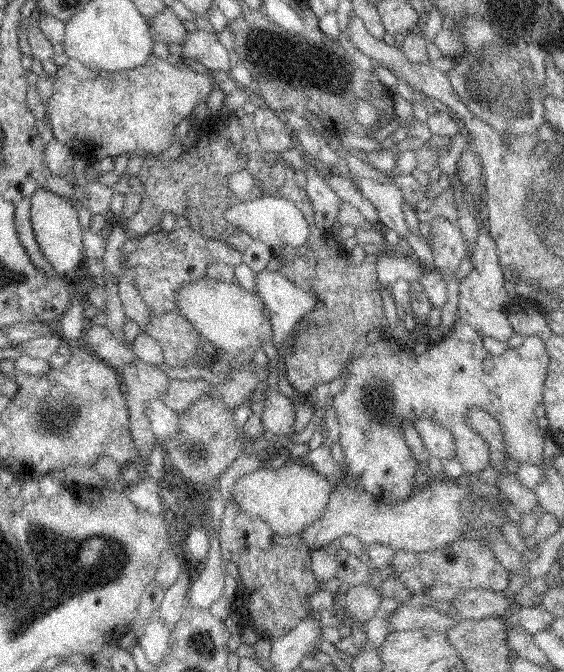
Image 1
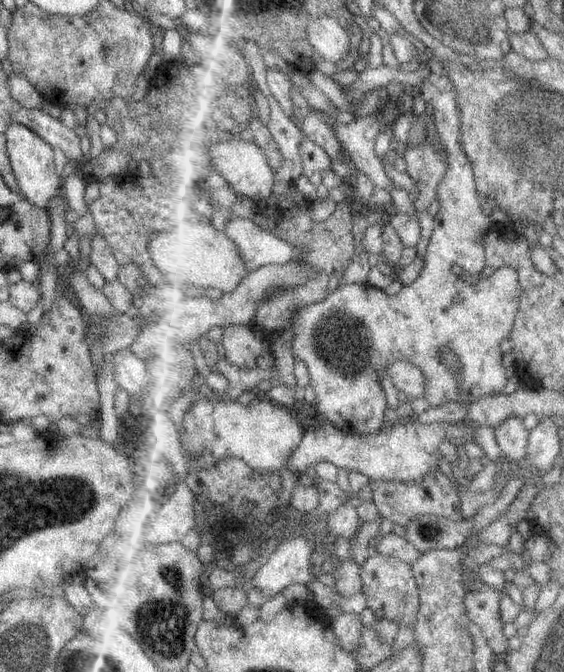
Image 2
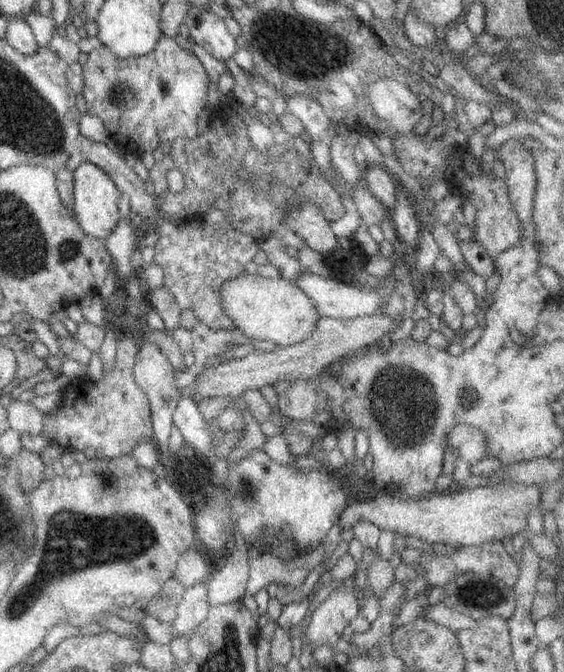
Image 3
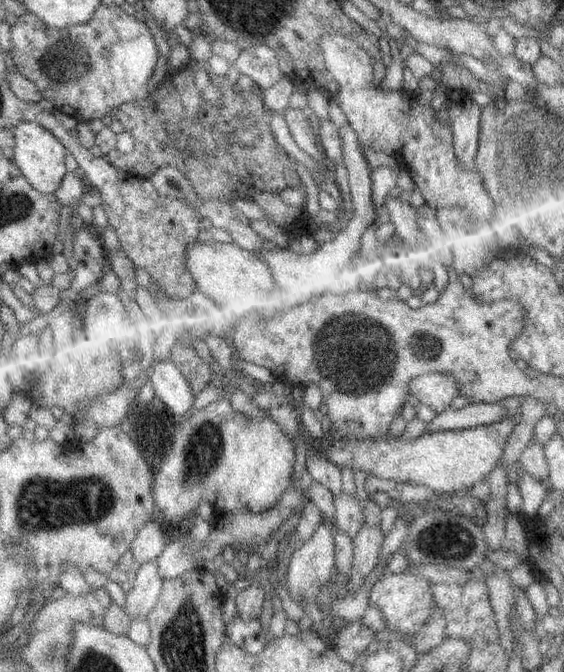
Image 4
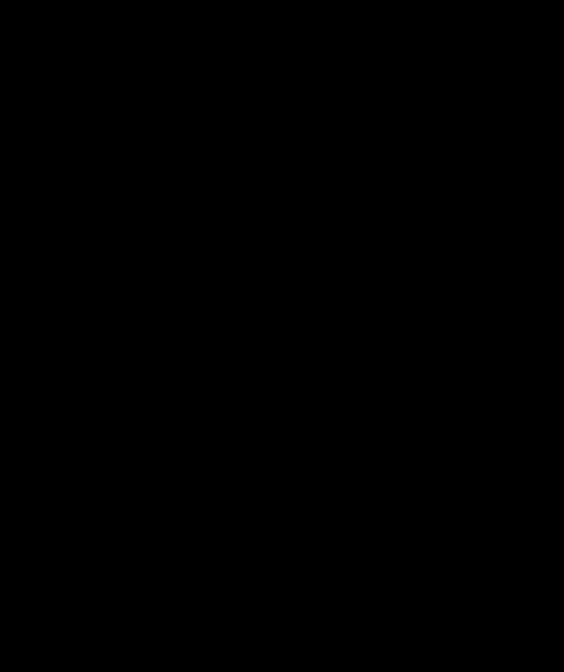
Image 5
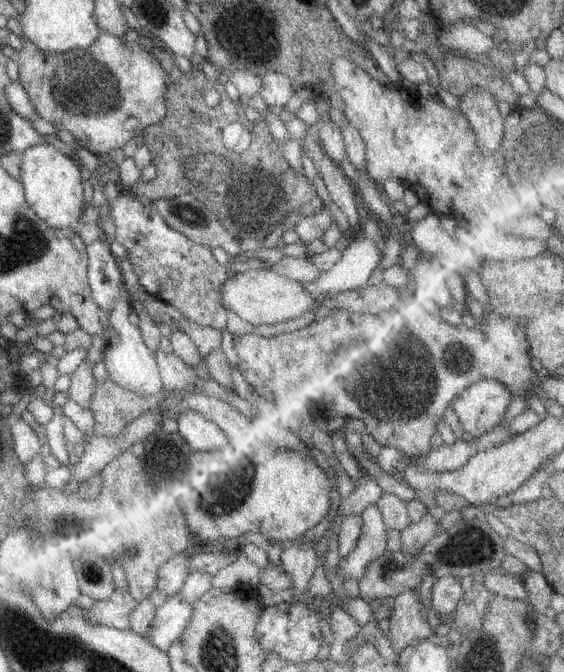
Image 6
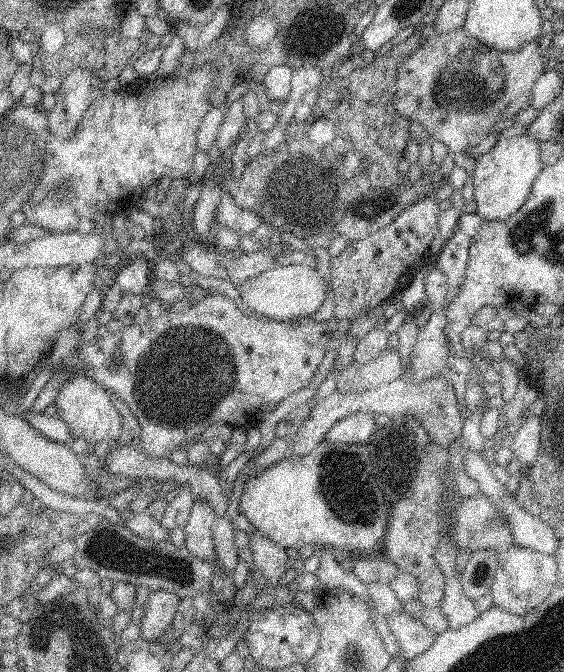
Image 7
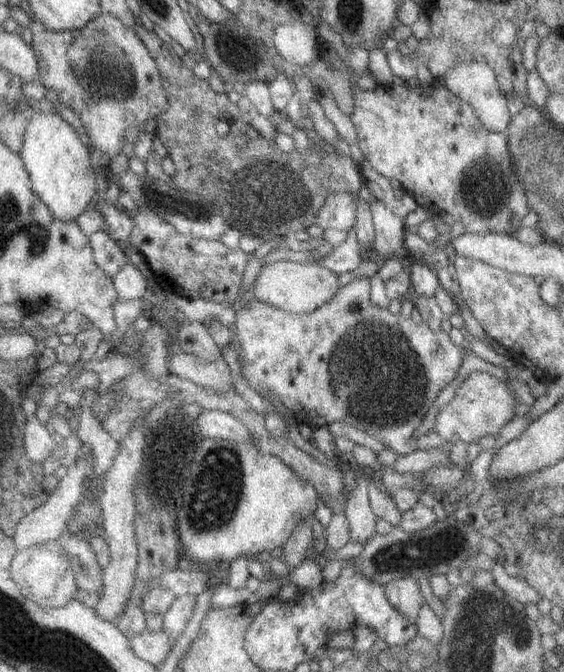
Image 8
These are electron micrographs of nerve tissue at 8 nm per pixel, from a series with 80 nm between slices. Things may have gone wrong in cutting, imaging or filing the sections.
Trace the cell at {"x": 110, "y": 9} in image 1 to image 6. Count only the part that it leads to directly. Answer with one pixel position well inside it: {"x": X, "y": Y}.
{"x": 58, "y": 19}

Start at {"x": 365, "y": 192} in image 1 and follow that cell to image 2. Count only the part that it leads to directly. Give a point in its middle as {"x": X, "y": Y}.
{"x": 357, "y": 138}

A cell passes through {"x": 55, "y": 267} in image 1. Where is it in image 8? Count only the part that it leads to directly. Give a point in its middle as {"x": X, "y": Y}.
{"x": 59, "y": 168}

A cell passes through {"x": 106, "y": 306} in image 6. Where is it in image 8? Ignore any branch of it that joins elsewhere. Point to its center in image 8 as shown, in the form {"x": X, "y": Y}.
{"x": 110, "y": 257}

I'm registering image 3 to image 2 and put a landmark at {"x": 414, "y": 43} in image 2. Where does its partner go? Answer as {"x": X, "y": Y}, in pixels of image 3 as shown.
{"x": 491, "y": 108}

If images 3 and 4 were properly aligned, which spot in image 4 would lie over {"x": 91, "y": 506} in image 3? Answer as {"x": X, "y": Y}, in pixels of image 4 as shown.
{"x": 58, "y": 470}

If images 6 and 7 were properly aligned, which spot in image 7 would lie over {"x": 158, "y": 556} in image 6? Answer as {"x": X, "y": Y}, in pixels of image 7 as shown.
{"x": 412, "y": 561}

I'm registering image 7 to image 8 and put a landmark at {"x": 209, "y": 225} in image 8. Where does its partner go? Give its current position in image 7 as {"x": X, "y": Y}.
{"x": 363, "y": 222}

